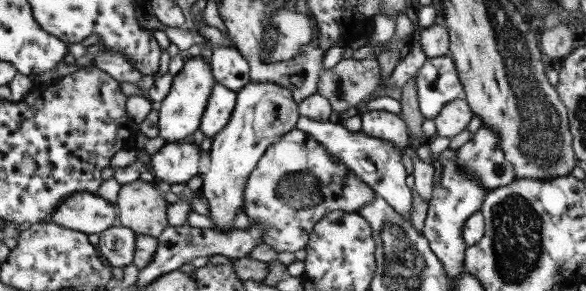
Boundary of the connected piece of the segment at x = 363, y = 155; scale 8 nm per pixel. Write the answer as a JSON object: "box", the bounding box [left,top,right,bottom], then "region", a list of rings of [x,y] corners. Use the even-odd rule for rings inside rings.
{"box":[294,116,411,222],"region":[[[298,116],[297,123],[294,126],[297,130],[306,132],[310,134],[317,142],[320,142],[326,152],[331,155],[338,156],[338,159],[342,164],[346,166],[349,170],[354,172],[354,175],[364,182],[375,195],[379,195],[395,212],[398,212],[406,221],[410,222],[409,219],[409,208],[411,204],[411,191],[405,185],[405,177],[407,174],[403,169],[403,164],[401,164],[401,154],[396,149],[396,146],[391,141],[386,141],[377,137],[367,136],[361,132],[354,133],[349,132],[343,128],[340,122],[340,118],[333,118],[328,121],[317,121],[309,119],[307,117]]]}

